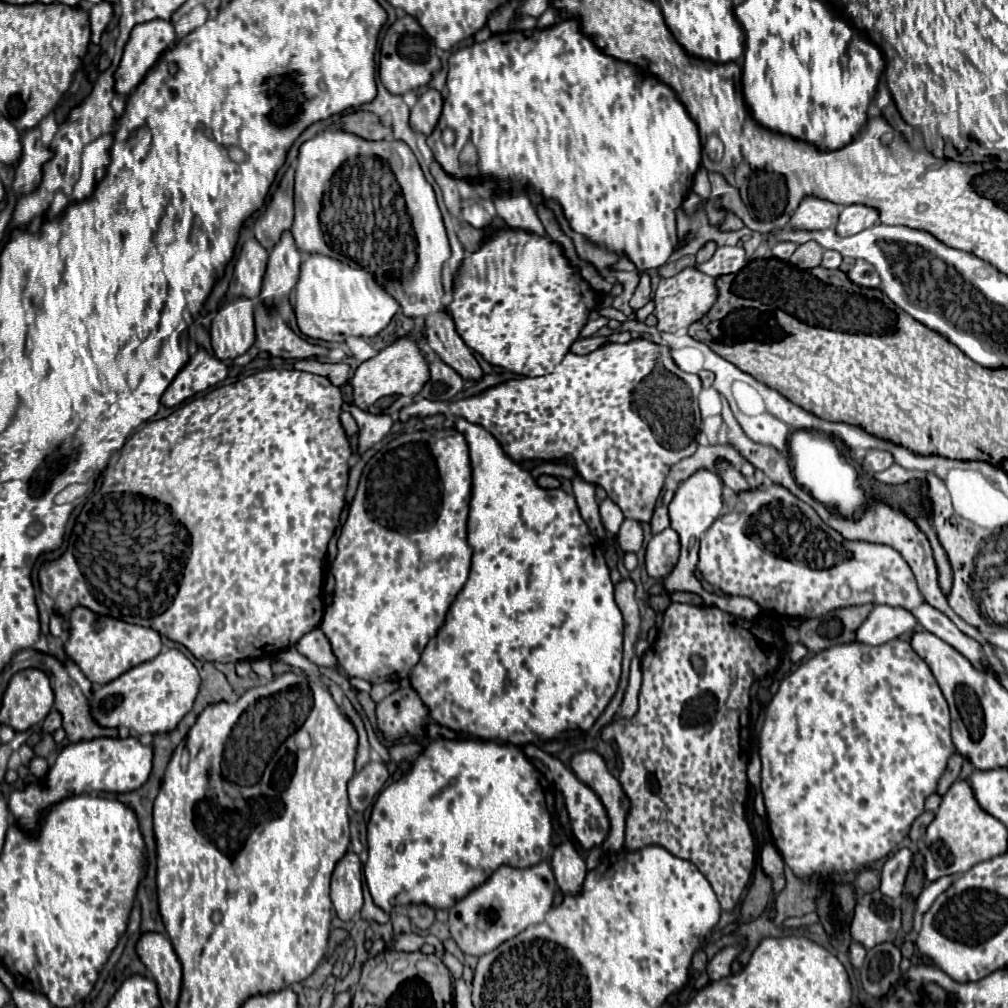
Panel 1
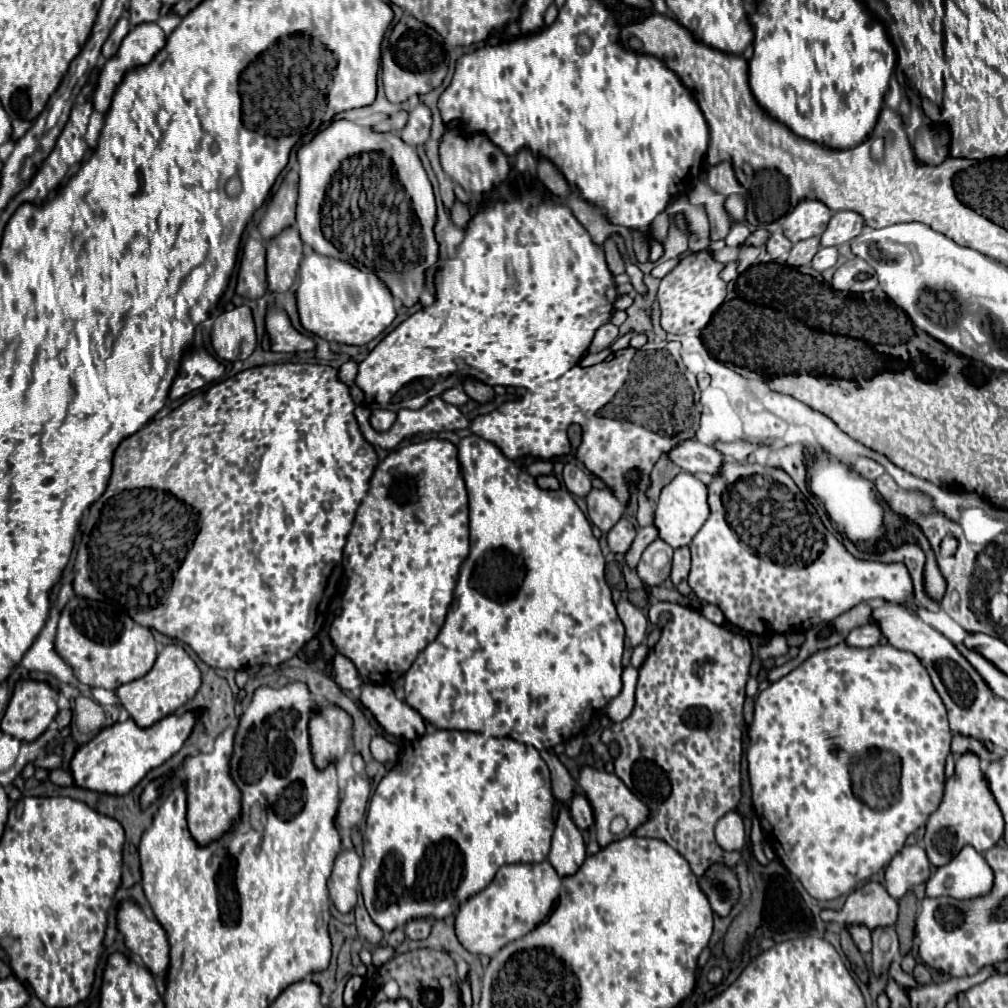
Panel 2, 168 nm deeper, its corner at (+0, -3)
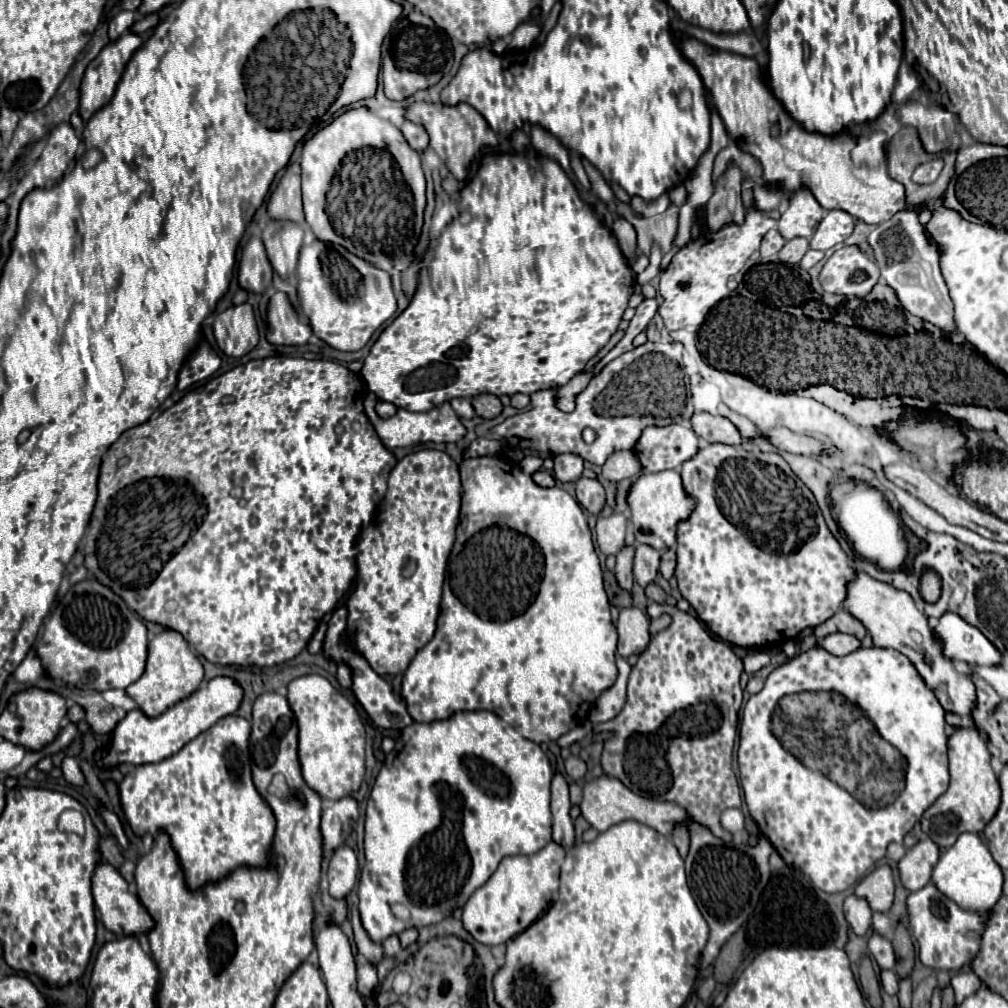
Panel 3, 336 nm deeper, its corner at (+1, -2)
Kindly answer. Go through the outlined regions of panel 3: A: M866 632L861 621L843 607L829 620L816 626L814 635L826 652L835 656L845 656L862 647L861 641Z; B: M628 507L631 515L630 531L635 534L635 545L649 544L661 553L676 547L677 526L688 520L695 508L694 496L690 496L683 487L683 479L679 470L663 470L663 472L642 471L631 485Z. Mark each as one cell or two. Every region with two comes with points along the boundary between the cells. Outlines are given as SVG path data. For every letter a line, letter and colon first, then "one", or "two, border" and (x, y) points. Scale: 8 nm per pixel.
A: two, border (861, 640), (852, 634), (836, 631), (829, 633), (819, 644)
B: one

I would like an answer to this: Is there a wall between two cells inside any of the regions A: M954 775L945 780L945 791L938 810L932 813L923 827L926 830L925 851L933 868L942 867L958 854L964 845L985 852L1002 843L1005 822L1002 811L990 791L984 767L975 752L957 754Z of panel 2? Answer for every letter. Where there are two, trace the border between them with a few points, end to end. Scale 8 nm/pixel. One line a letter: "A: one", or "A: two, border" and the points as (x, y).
A: one

